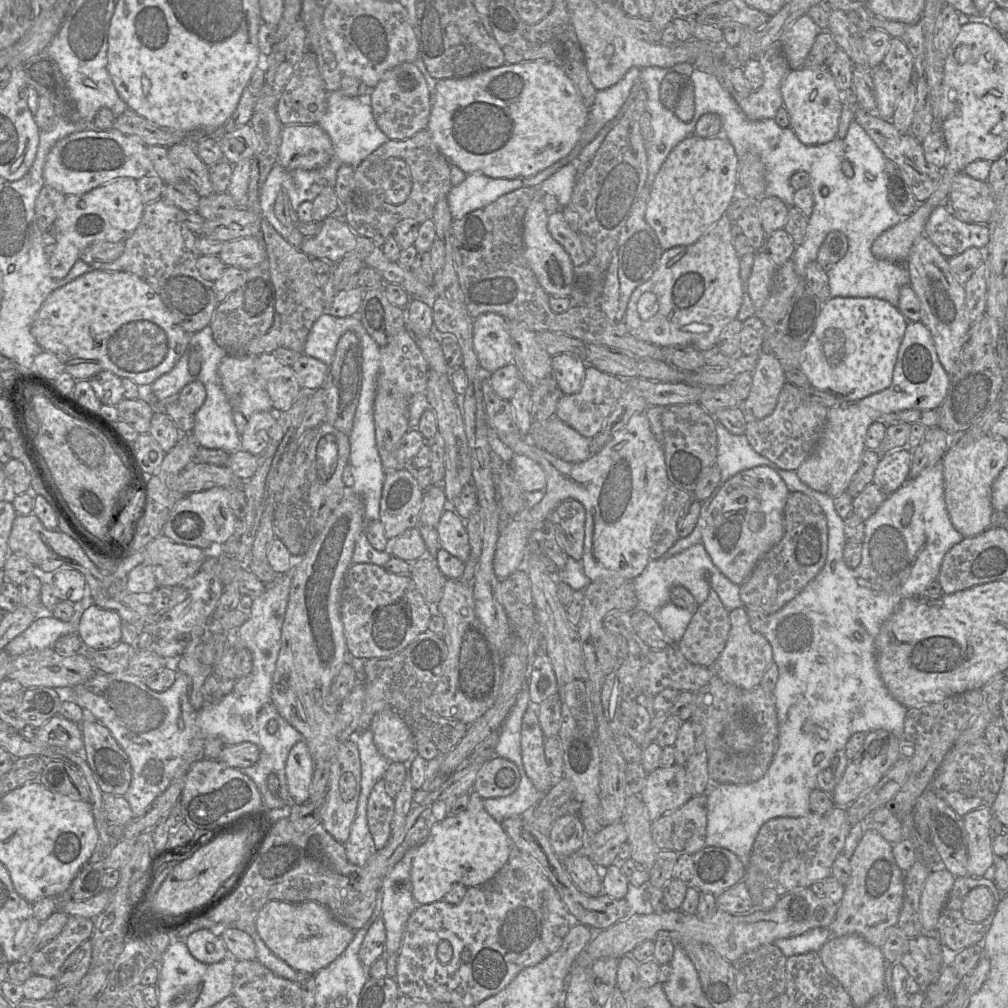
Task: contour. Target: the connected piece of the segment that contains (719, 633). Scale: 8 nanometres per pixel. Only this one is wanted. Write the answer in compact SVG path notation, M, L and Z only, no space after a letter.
M711 591L705 602L697 606L687 629L676 647L691 663L711 667L723 651L730 633L729 611L718 595Z

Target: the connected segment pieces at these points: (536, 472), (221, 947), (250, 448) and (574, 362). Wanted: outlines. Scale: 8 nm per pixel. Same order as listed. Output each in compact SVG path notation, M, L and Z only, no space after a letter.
M512 454L509 456L509 467L523 491L544 491L546 474L537 462L525 455Z
M200 929L186 938L191 955L204 964L222 961L229 955L222 938L208 929Z
M256 412L251 415L244 431L240 434L242 450L259 455L269 442L269 431L276 420L276 413Z
M557 354L551 358L551 366L557 386L563 395L580 391L586 369L586 362L575 354Z

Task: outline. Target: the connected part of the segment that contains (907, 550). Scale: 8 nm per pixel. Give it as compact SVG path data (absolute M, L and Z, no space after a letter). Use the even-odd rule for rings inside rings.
M716 422L716 433L718 440L716 465L720 468L721 478L707 499L700 502L712 501L723 484L734 475L757 466L768 466L774 469L786 483L789 492L799 491L803 492L812 499L814 499L823 509L828 524L828 552L826 563L819 574L790 602L774 614L769 615L767 625L764 629L764 637L772 647L773 662L778 666L778 680L773 690L775 698L777 719L778 719L778 747L775 752L774 758L767 770L767 772L756 782L746 784L733 784L722 783L714 784L710 782L707 790L707 826L705 846L725 848L734 853L741 860L746 863L751 854L754 840L761 828L761 826L776 817L802 817L809 814L809 795L814 789L821 789L828 795L831 795L836 784L842 777L849 761L846 756L845 748L848 739L856 732L870 732L877 729L884 729L893 733L902 743L904 743L904 723L908 708L896 701L888 689L885 687L879 675L876 659L875 659L875 640L880 631L882 624L894 613L900 603L906 599L916 596L921 596L928 584L937 579L940 566L945 554L957 543L964 539L964 537L954 528L948 515L945 498L944 498L944 479L943 479L943 465L939 461L932 467L921 472L914 479L907 479L907 481L896 491L887 496L885 501L880 505L877 511L865 521L864 538L862 540L862 555L860 564L856 568L849 568L843 558L843 550L847 541L844 533L844 519L842 519L834 508L832 496L813 490L804 484L797 476L796 471L783 470L775 463L758 454L749 444L745 434L734 435L729 432L720 422ZM821 753L824 758L817 764L814 763L816 754Z

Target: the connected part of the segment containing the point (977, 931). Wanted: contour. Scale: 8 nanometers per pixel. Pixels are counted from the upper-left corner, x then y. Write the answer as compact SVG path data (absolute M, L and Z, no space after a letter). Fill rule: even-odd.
M964 876L964 877L955 877L955 882L950 891L948 900L942 910L941 916L937 924L937 938L940 940L941 944L946 948L949 953L956 953L960 950L970 947L976 944L982 944L984 938L989 931L994 916L998 910L1001 899L1005 894L1001 893L999 889L995 886L994 881L990 881L983 877L973 877L973 876ZM977 887L986 887L991 892L994 903L992 910L989 916L982 922L969 922L966 920L962 914L962 903L966 895Z

